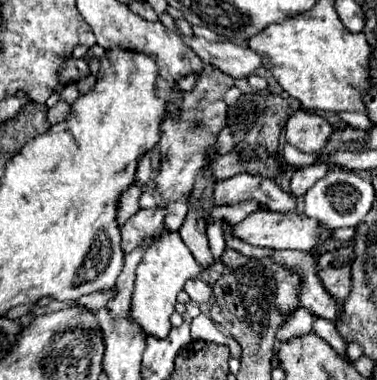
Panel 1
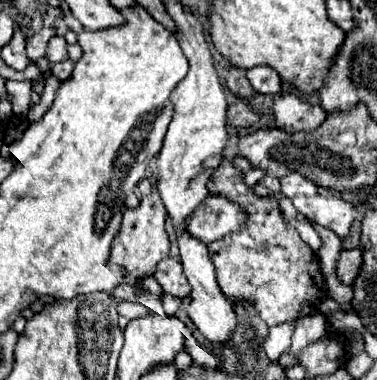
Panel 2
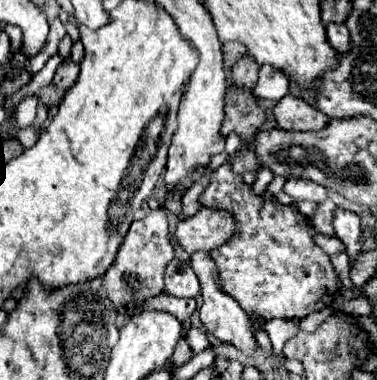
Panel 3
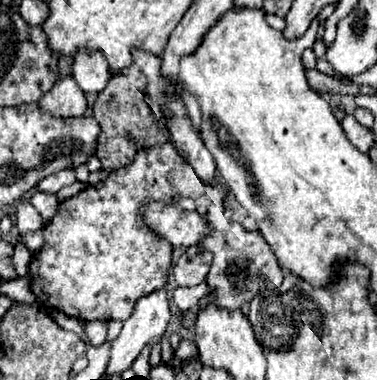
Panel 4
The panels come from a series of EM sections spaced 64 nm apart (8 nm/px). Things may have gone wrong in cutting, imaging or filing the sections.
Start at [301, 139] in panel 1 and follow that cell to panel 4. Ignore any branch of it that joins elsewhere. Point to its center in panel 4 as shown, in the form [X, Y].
[65, 99]

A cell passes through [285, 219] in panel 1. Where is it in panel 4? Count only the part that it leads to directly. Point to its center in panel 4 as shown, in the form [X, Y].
[183, 227]

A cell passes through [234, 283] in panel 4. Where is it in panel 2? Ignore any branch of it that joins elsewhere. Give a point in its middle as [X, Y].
[142, 242]

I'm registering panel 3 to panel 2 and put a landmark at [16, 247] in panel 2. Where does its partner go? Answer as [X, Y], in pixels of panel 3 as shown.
[7, 237]

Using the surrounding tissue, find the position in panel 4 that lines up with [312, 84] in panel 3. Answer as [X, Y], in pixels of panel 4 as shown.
[53, 68]

